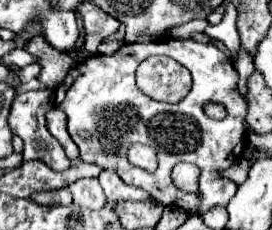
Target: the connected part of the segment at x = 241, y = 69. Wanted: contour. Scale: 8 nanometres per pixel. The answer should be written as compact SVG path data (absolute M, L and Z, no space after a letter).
M243 48L239 49L239 54L235 62L235 68L239 74L238 88L240 95L246 99L246 81L255 70L254 58Z

